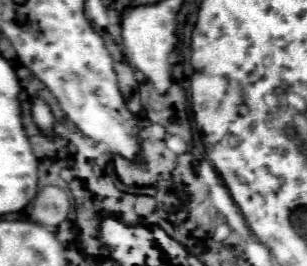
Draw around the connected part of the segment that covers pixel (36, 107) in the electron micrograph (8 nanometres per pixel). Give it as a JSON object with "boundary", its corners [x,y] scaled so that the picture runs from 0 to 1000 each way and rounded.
{"boundary":[[[107,365],[107,380],[101,380],[101,440],[107,440],[114,470],[127,477],[127,492],[134,492],[140,508],[173,515],[173,470],[179,470],[179,447],[173,447],[166,402],[153,395],[147,372]]]}

